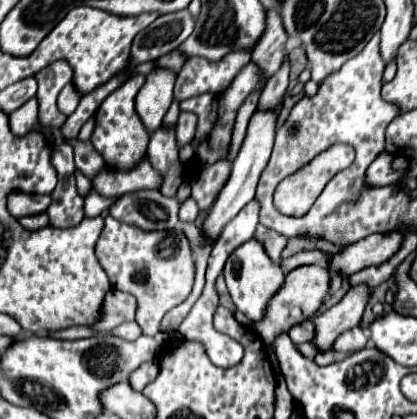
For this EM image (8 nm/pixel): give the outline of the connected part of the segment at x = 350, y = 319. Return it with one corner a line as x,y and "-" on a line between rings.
356,284
356,288
350,288
344,298
326,310
324,314
314,318
316,324
316,338
314,344
320,350
332,348
334,340
346,332
348,328
354,328
360,324
360,318
364,314
364,308
368,306
372,298
374,288
368,288
368,284

